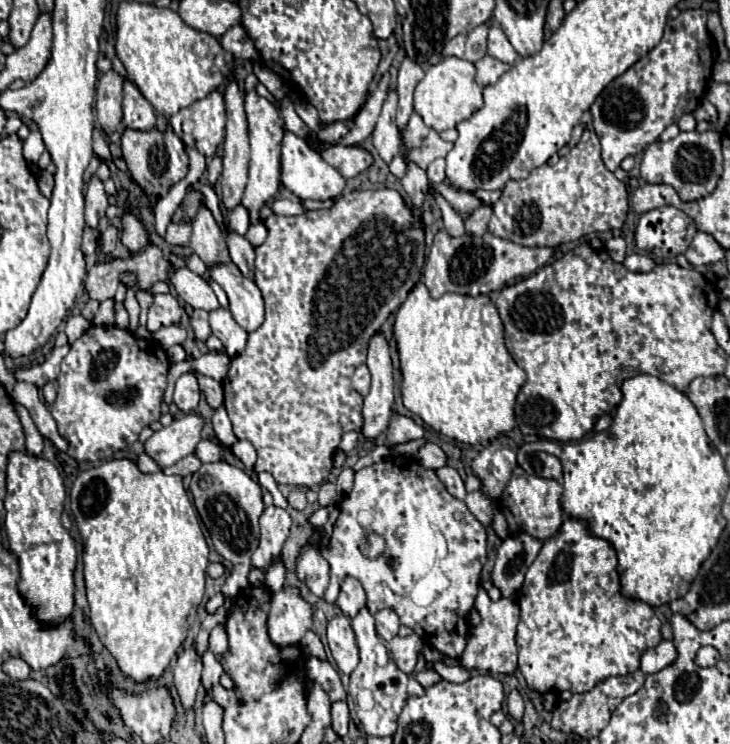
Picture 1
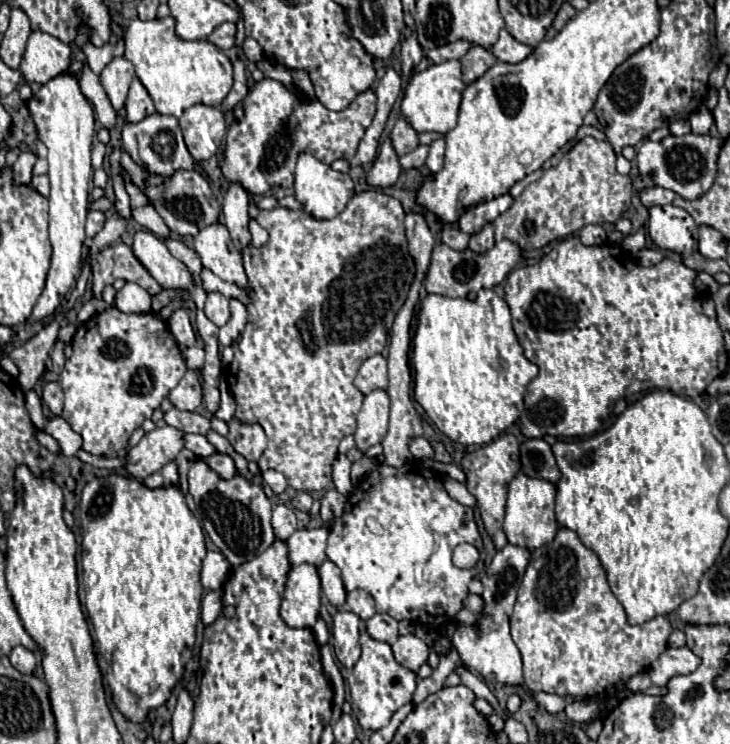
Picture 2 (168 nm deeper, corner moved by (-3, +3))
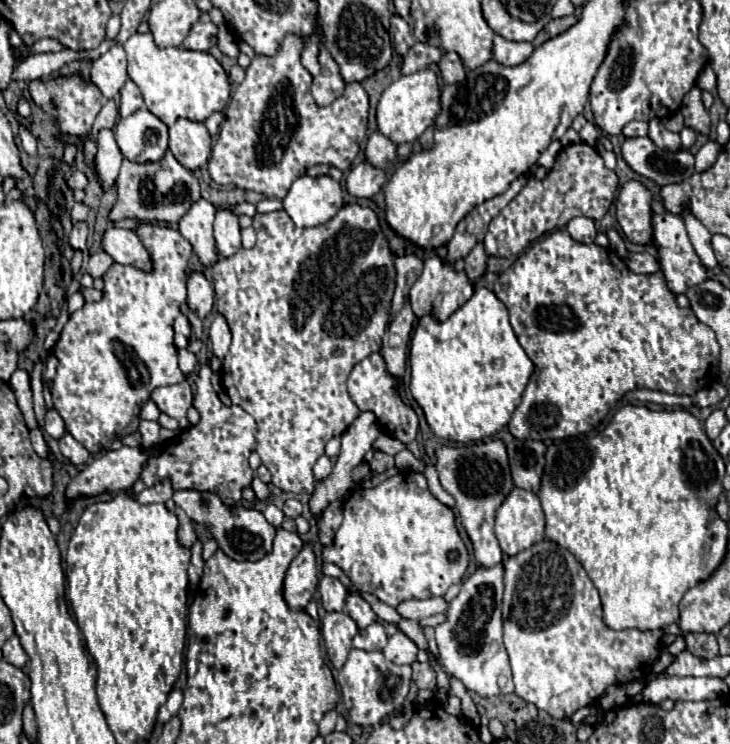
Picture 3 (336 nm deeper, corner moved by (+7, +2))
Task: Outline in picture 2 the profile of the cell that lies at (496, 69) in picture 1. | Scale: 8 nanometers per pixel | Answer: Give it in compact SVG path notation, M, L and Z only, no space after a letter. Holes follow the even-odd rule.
M470 47L468 53L464 57L460 57L462 81L472 83L474 79L482 77L494 63L496 63L496 57L492 55L492 51L484 49L484 47Z

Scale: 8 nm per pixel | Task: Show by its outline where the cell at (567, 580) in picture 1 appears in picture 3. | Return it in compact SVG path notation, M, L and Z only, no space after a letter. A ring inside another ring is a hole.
M544 538L542 542L530 546L528 550L516 554L516 556L504 556L502 560L504 564L504 586L506 586L506 592L504 592L504 604L502 604L502 614L504 614L504 646L508 650L508 656L510 656L510 664L512 664L512 672L514 672L514 694L520 696L522 700L526 702L532 702L536 704L540 710L546 710L550 716L554 718L564 718L564 716L570 716L572 712L576 712L578 708L582 706L590 706L598 700L598 696L610 686L610 684L628 684L632 680L646 680L646 676L652 672L652 666L656 662L656 658L660 656L660 646L662 646L662 636L664 636L664 630L648 630L648 632L642 632L638 628L628 628L628 630L612 630L604 624L602 620L602 602L600 602L600 596L598 596L598 590L596 586L592 584L592 580L588 578L588 574L584 572L582 564L562 546L558 546L556 542Z

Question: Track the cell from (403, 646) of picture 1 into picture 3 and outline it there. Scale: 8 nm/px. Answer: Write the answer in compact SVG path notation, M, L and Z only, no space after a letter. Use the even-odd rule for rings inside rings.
M396 632L394 636L388 638L388 644L386 644L386 648L382 652L384 652L384 656L390 662L402 666L402 664L412 664L416 660L418 648L416 648L416 644L406 634Z

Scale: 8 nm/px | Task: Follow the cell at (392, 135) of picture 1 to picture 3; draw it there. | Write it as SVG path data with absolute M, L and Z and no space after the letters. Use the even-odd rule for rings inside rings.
M368 162L354 166L346 178L348 194L352 194L354 198L372 198L376 192L382 190L384 184L386 184L386 172Z

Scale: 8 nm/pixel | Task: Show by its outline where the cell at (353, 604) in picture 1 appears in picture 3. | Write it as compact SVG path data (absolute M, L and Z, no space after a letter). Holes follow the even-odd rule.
M350 594L348 598L346 598L346 608L344 608L348 614L350 614L350 618L358 624L358 628L366 628L368 624L372 624L372 622L376 622L378 620L378 616L374 614L374 610L370 608L370 604L362 598L362 596L356 596L356 594Z

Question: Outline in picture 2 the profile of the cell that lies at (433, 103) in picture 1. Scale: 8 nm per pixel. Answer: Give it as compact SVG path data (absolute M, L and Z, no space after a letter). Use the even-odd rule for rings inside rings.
M446 61L440 65L430 65L428 69L412 75L404 89L404 97L400 103L402 117L412 125L416 133L446 133L456 127L456 117L458 117L458 107L462 101L462 71L458 61Z

